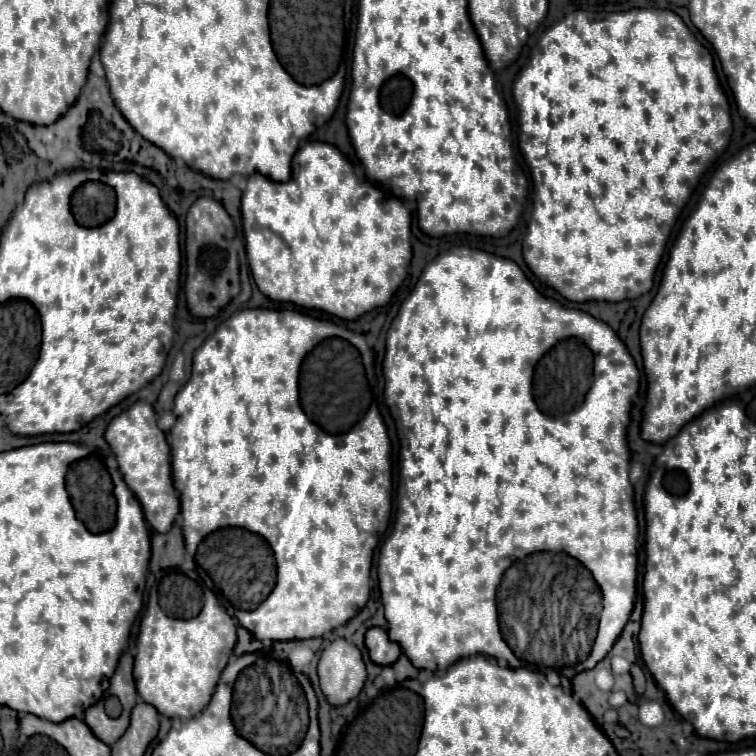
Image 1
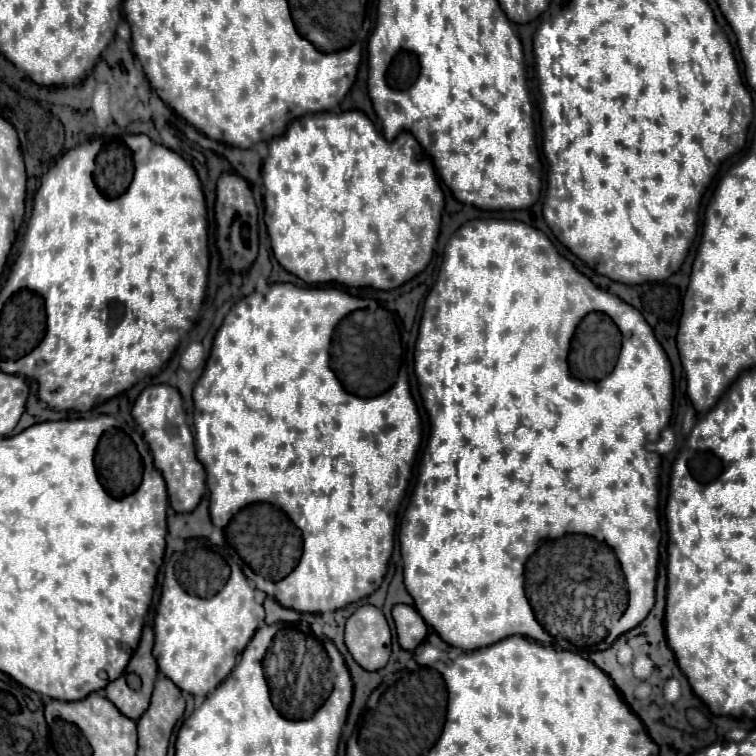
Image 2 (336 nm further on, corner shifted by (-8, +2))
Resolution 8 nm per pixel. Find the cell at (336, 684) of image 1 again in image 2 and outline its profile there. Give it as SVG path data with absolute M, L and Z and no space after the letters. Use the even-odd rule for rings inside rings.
M366 604L346 620L344 642L358 666L368 672L382 670L390 658L392 636L384 614Z

